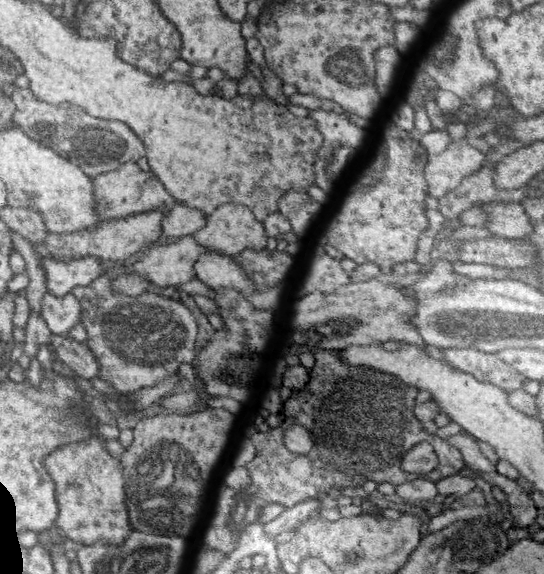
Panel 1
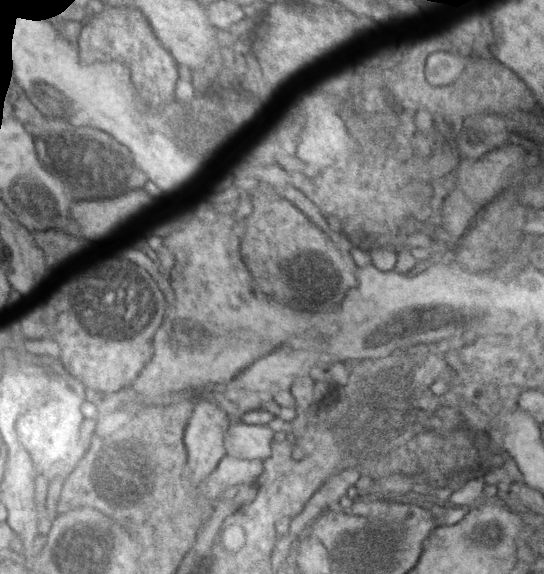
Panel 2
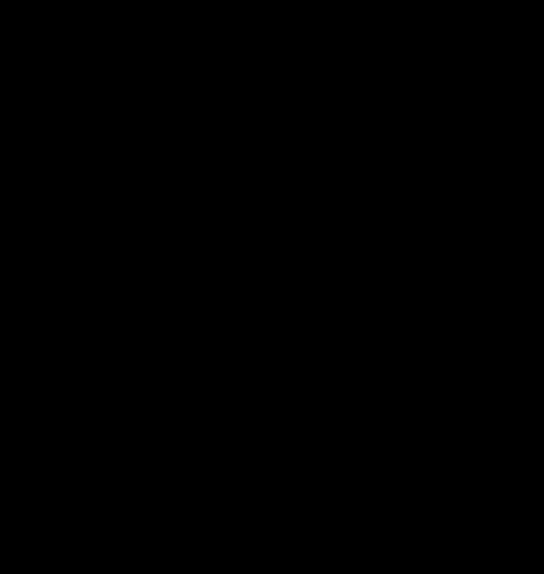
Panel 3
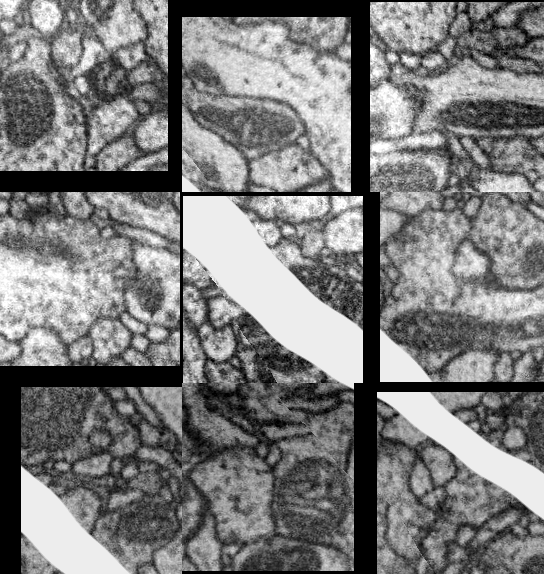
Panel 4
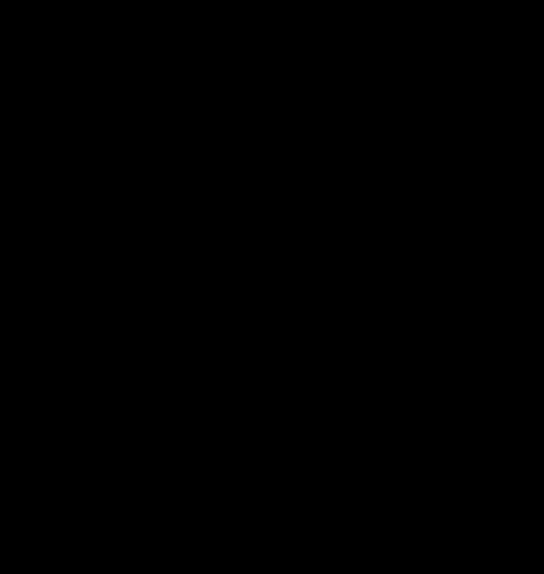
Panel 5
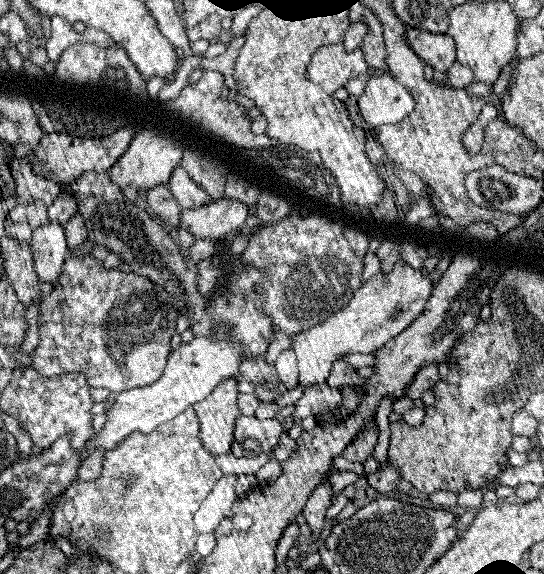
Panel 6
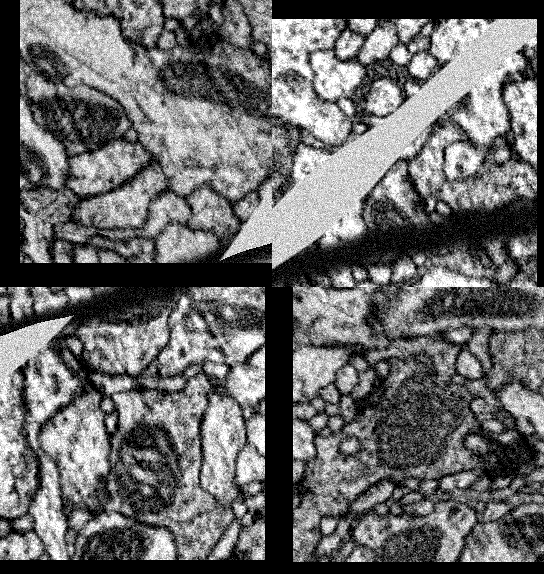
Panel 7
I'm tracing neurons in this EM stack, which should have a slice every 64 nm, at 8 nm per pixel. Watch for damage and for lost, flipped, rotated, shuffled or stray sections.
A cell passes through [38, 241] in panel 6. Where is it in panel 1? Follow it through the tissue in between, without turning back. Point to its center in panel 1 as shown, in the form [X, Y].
[61, 314]

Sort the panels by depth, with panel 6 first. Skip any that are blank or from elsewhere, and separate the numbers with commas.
6, 2, 7, 4, 1

